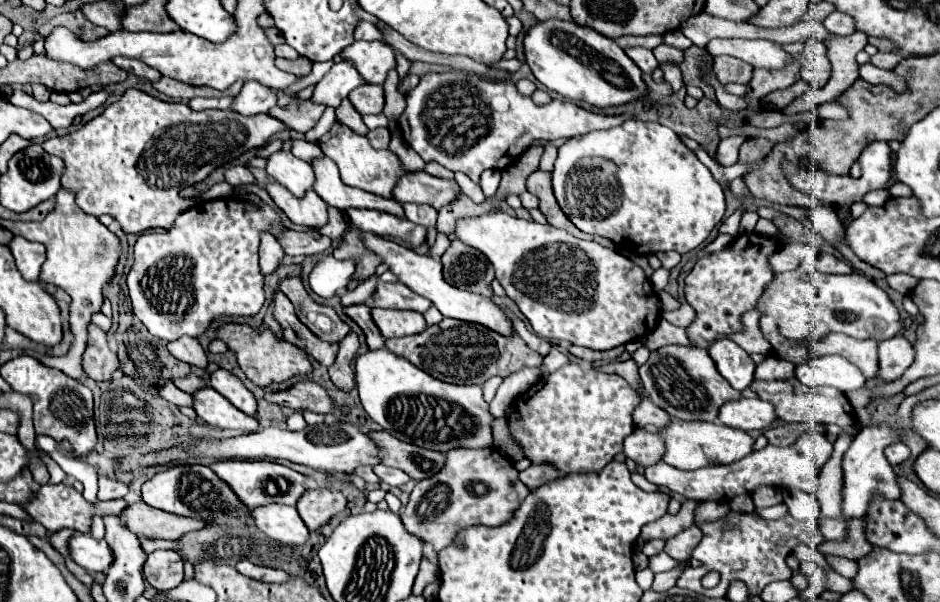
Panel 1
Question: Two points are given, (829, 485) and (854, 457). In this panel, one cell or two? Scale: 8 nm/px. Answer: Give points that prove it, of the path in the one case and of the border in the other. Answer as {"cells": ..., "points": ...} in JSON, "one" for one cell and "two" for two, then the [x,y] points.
{"cells":"two","points":[[839,518],[841,513],[843,495],[843,475],[841,462],[844,453],[848,450],[850,443],[852,443],[853,441],[853,436]]}

